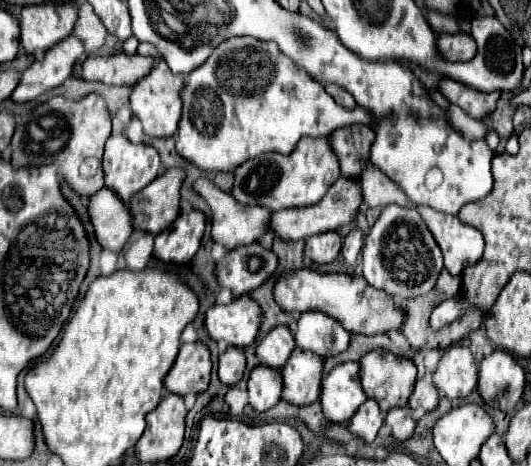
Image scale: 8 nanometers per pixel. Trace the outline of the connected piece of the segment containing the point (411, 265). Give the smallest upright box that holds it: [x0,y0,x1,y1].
[362,204,442,300]

